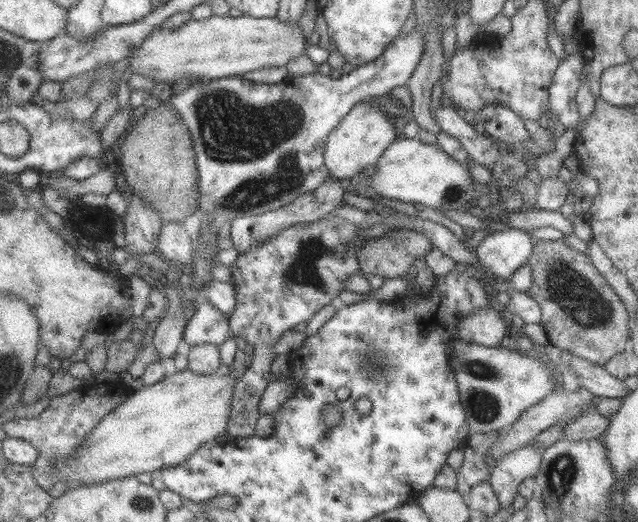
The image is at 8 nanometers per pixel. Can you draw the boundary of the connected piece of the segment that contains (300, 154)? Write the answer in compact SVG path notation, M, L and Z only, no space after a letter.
M415 27L408 34L401 35L375 61L343 73L337 79L316 72L293 75L269 85L231 76L199 81L177 95L171 95L172 107L183 117L196 148L201 177L197 209L202 217L211 216L215 220L221 231L221 251L235 249L232 241L234 219L279 209L297 196L320 188L329 178L335 178L325 162L329 137L359 103L369 103L377 96L388 97L395 87L407 86L425 55L425 43L425 30Z

